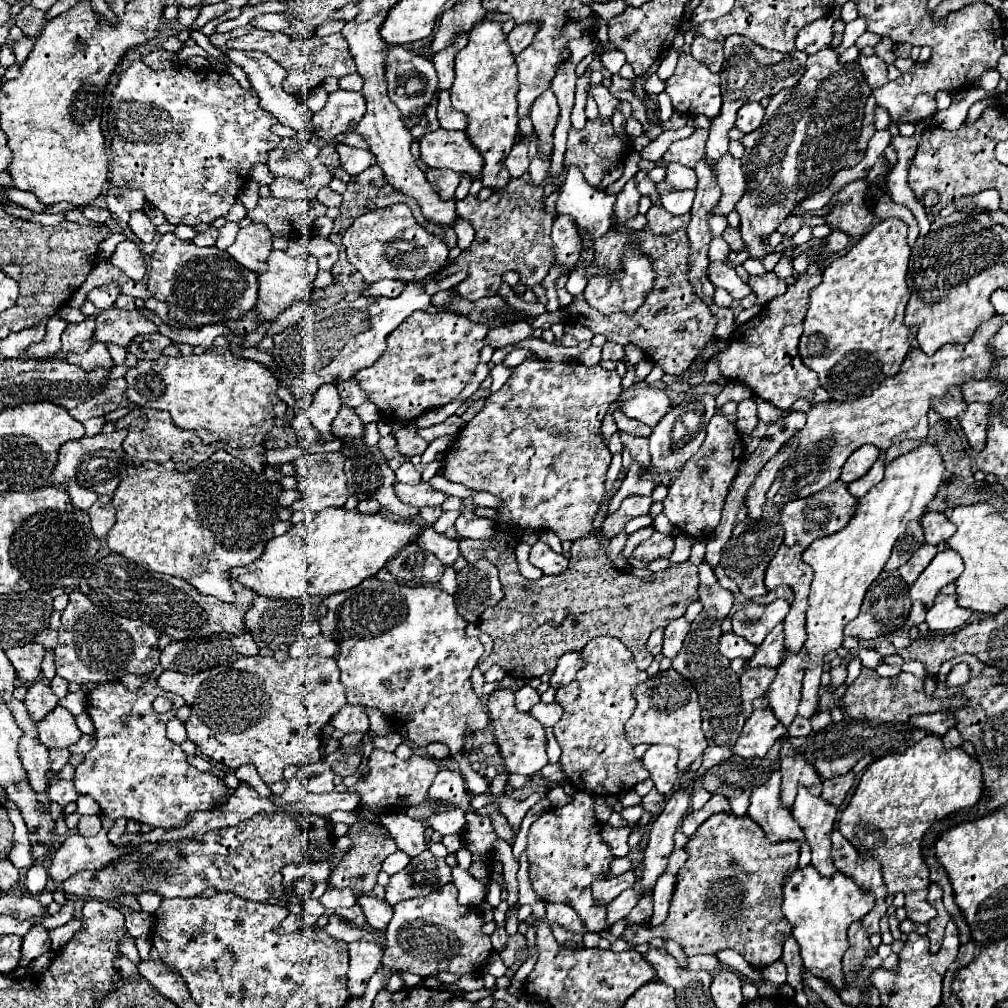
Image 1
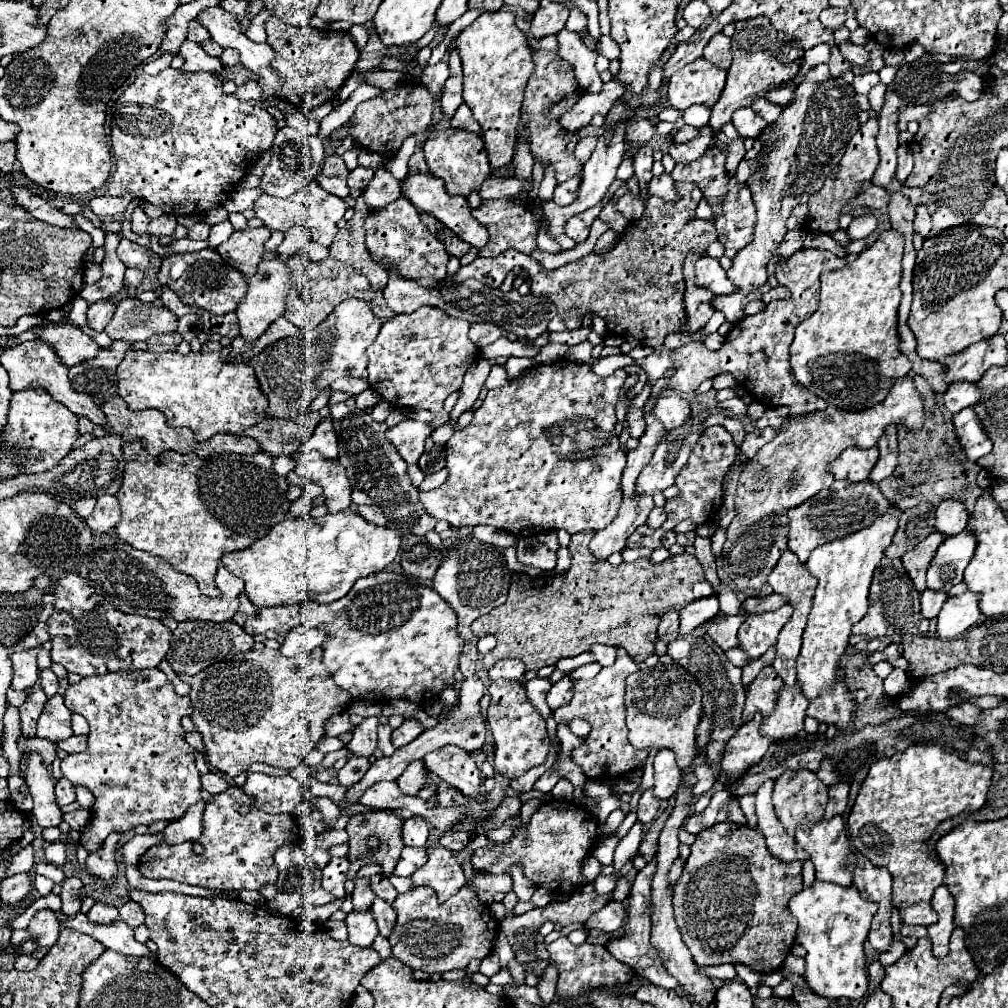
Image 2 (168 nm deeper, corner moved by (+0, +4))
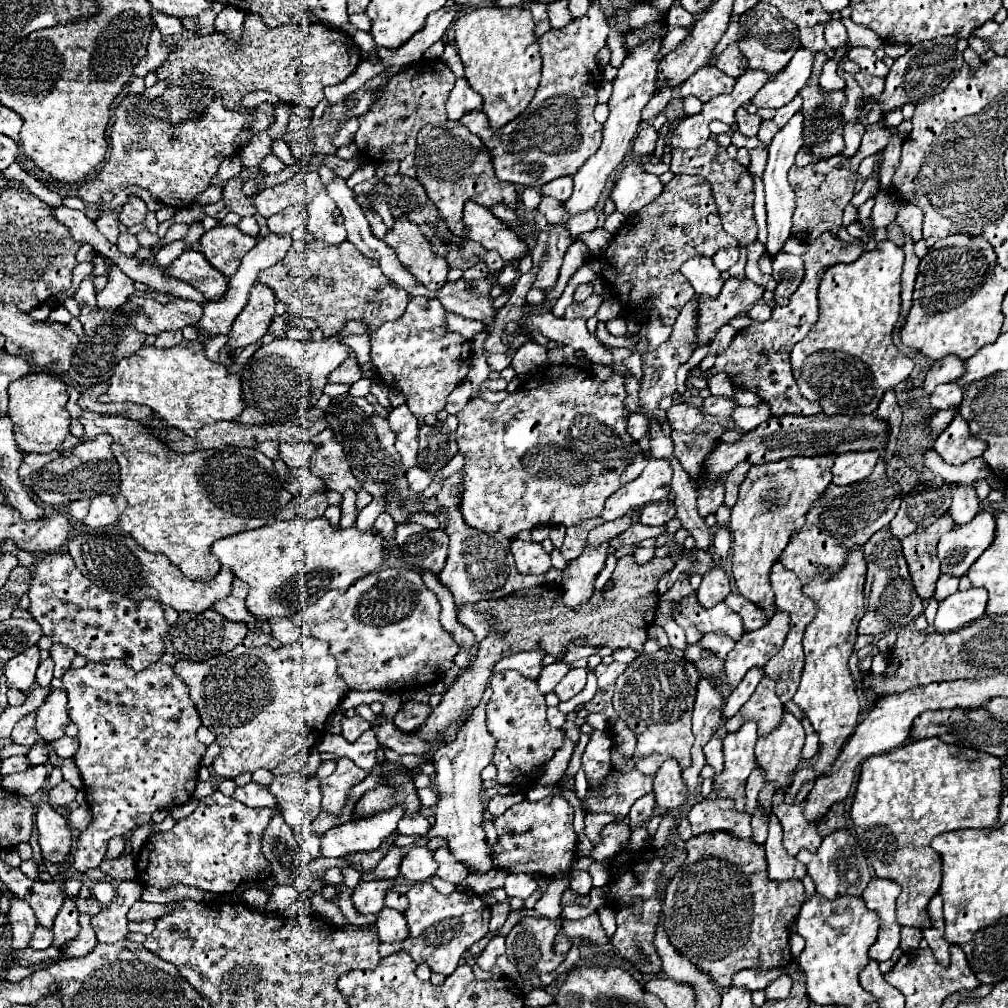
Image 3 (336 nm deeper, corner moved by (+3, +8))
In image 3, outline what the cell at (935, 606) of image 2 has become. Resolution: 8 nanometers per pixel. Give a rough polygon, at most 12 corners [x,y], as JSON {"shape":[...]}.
{"shape":[[940,575],[932,599],[958,591],[958,577]]}

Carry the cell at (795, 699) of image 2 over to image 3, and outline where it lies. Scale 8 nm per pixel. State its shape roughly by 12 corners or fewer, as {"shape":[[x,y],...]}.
{"shape":[[784,713],[756,743],[758,767],[786,789],[800,761],[804,729]]}

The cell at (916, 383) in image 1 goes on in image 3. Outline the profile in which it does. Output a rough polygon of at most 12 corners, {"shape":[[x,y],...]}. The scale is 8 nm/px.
{"shape":[[836,455],[752,465],[728,527],[738,591],[774,605],[770,567]]}

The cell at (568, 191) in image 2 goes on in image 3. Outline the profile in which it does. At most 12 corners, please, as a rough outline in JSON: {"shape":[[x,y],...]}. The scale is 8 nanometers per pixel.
{"shape":[[572,177],[546,183],[542,193],[564,203],[572,195]]}

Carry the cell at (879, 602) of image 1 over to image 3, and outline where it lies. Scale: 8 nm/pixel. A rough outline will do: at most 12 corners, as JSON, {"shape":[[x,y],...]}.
{"shape":[[868,539],[864,617],[858,633],[914,623],[924,605],[900,539]]}

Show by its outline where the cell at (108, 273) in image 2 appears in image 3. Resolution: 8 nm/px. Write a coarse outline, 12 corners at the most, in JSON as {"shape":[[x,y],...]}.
{"shape":[[114,211],[96,221],[108,241],[118,239],[118,219]]}

